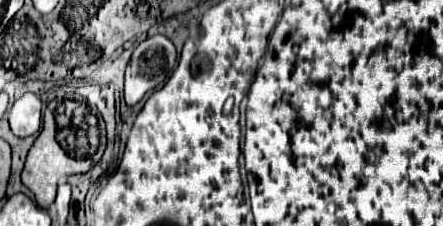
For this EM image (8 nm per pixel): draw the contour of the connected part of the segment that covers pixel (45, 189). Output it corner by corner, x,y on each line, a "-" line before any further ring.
47,108
45,114
43,114
43,126
41,126
41,132
35,140
35,144
31,146
29,154
27,154
27,160
25,160
25,166
23,166
23,172
21,172
21,180
23,184
33,192
35,196
35,202
41,206
41,208
49,208
55,200
55,190
57,190
57,180
65,174
83,174
87,170
93,168
93,160
91,158
83,158
83,160
77,160
77,158
71,158
63,148
61,144
57,142
57,124
55,124
55,110
53,108

